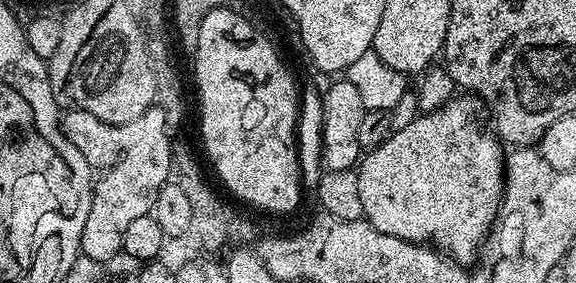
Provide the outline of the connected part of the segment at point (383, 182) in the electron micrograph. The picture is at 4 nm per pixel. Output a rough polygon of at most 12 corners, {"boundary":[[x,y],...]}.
{"boundary":[[472,96],[356,166],[364,220],[466,267],[506,154]]}

